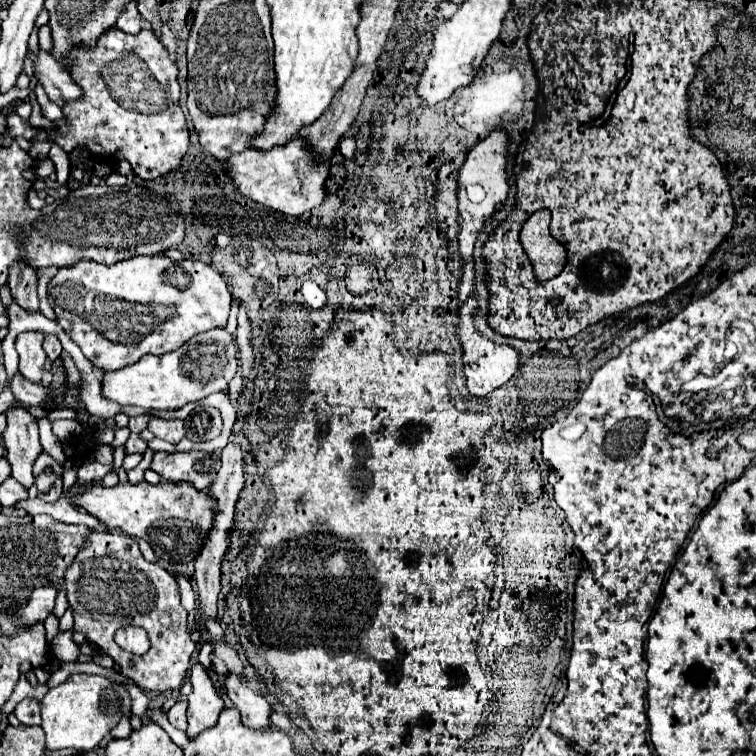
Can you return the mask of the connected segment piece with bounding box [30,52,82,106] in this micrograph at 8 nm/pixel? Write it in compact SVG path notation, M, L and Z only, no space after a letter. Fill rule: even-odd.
M30 52L30 58L34 60L34 74L36 74L36 78L42 82L48 98L54 104L64 106L68 100L78 100L82 96L82 88L52 58L50 52L38 52L38 54Z

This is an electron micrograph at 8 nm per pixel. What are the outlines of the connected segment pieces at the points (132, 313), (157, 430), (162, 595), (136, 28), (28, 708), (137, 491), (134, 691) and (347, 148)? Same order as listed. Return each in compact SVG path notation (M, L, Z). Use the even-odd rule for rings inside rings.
M164 254L134 256L120 260L114 266L82 260L72 268L58 270L48 284L48 296L60 326L80 346L84 356L104 372L136 364L146 354L164 354L176 350L200 332L226 326L232 304L232 296L222 282L222 276L212 266L198 260L174 262Z
M152 418L148 422L148 430L156 436L156 438L162 438L170 444L178 444L184 436L186 436L186 430L184 430L184 422L182 420L164 420L164 418Z
M92 532L86 546L78 552L74 564L66 570L66 592L68 592L68 602L74 608L74 630L84 632L88 642L96 644L104 654L112 656L114 662L120 664L120 672L128 678L132 678L140 688L144 690L176 690L182 686L186 672L190 668L190 656L196 648L196 642L190 640L188 628L186 628L186 618L188 612L180 604L180 592L178 584L172 574L168 574L162 566L144 560L138 544L126 536L126 534L112 534L112 532ZM120 626L140 626L148 632L150 638L150 650L144 656L130 654L122 650L114 642L114 634Z
M130 2L128 8L120 14L116 26L126 34L138 34L142 30L142 16L136 8L136 2Z
M26 698L22 700L16 708L14 708L18 720L26 726L40 726L40 702L34 698Z
M98 482L84 488L74 498L76 506L84 508L88 514L96 516L110 528L122 528L130 536L144 538L156 556L164 558L168 564L188 564L198 558L204 548L204 540L214 528L218 500L210 492L200 492L188 482L168 482L158 484L116 484L114 488L102 488Z
M126 684L130 696L132 696L132 714L136 716L144 716L146 714L146 708L148 708L148 696L144 690L140 690L138 686L132 686L132 684Z
M353 136L344 138L340 142L338 149L345 158L353 158L354 153L356 151L356 138Z

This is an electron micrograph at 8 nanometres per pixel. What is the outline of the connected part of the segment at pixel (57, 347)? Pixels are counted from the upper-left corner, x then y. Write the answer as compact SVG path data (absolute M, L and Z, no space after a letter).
M48 334L48 336L44 338L44 350L46 350L46 354L48 354L50 360L56 360L56 358L60 358L62 344L60 344L60 340L58 340L54 334Z

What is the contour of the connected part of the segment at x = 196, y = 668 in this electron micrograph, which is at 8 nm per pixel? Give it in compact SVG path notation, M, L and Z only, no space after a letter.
M200 662L192 664L188 680L192 684L192 692L186 696L186 700L188 700L188 730L186 730L186 734L190 738L194 738L202 730L216 724L218 714L224 708L224 702L218 696L216 688L208 676L208 670Z

